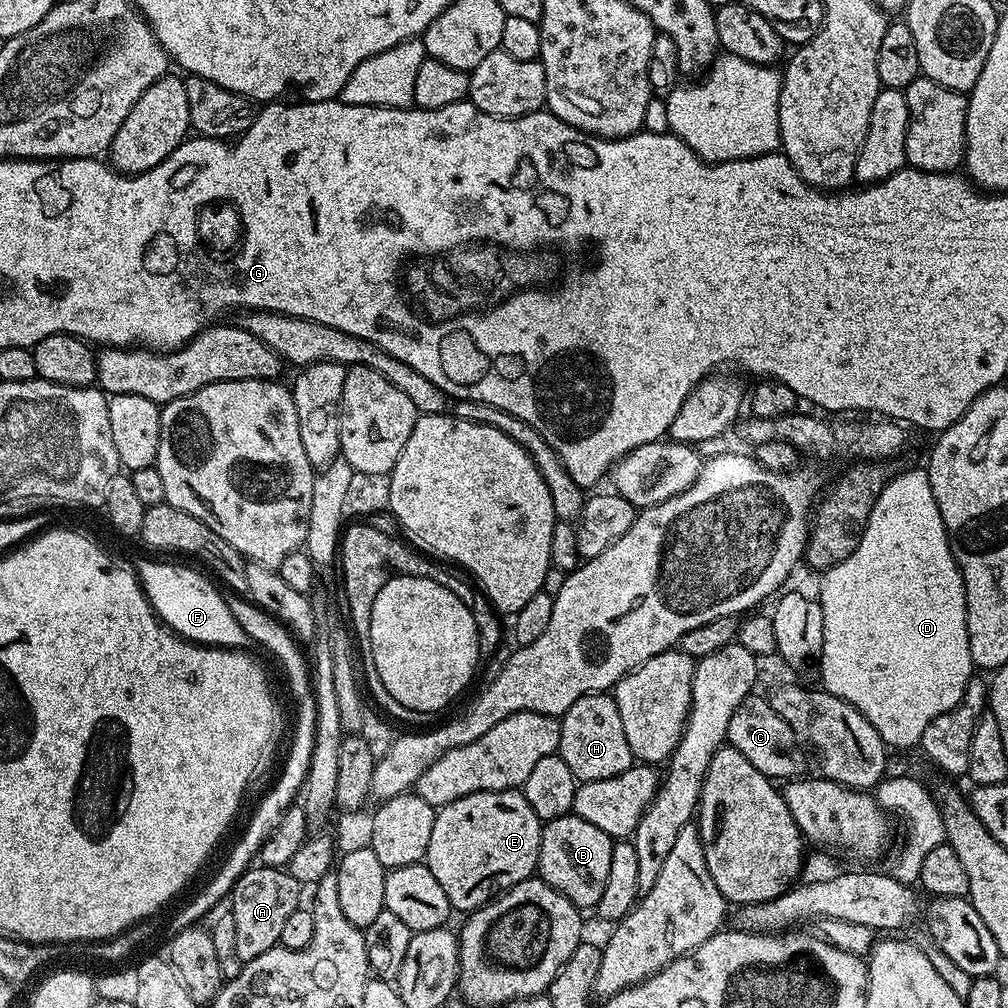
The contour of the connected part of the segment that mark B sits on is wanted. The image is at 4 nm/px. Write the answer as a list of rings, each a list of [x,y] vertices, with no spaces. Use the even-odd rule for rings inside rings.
[[[574,814],[547,821],[540,829],[540,849],[536,863],[539,879],[558,890],[577,908],[595,909],[598,898],[602,898],[606,878],[610,878],[610,850],[613,843],[613,837],[598,830],[594,822],[586,822],[586,818],[578,818]]]

